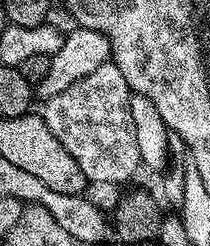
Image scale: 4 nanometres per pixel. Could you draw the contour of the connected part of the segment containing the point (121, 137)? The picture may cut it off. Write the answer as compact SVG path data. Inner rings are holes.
M113 61L93 69L89 77L73 81L65 93L46 100L42 104L41 114L53 137L69 149L73 161L85 173L88 184L97 181L109 181L126 185L138 171L141 171L137 153L137 129L133 129L133 113L129 113L129 101L132 89L121 77L121 69Z

